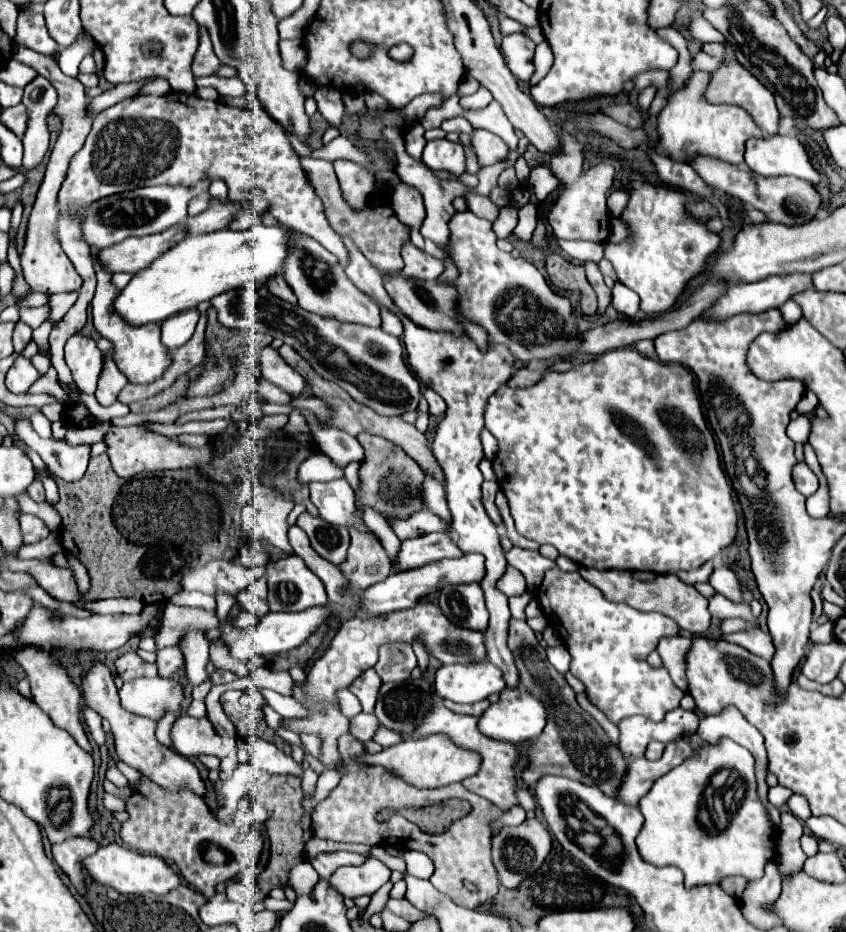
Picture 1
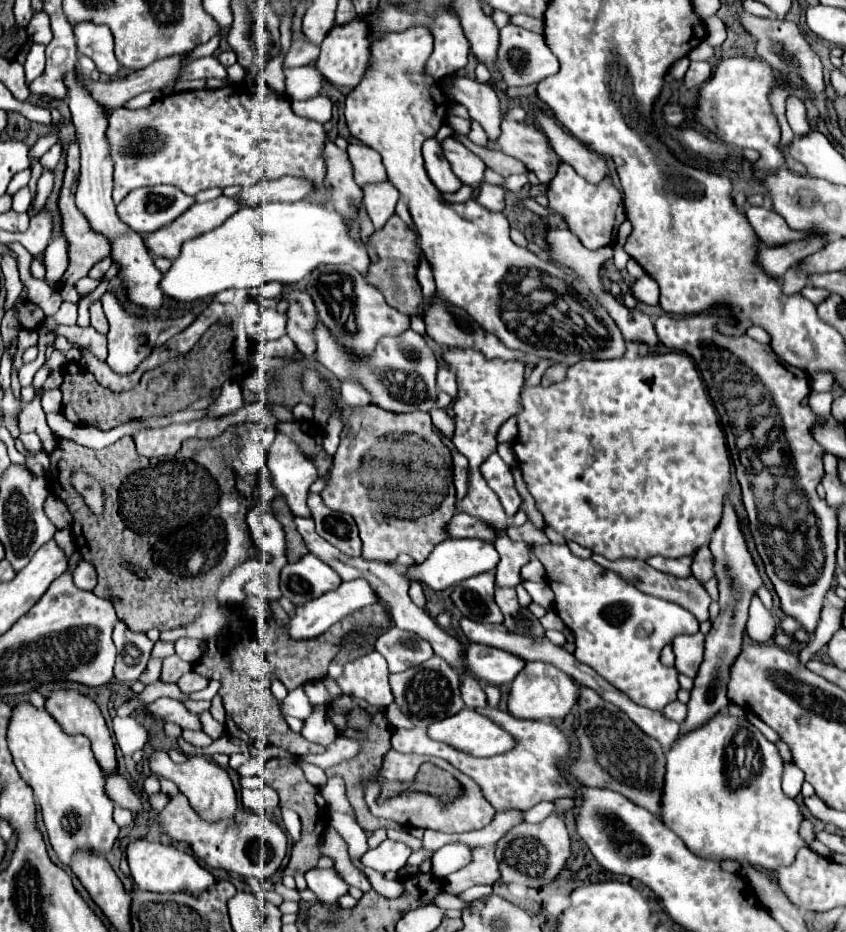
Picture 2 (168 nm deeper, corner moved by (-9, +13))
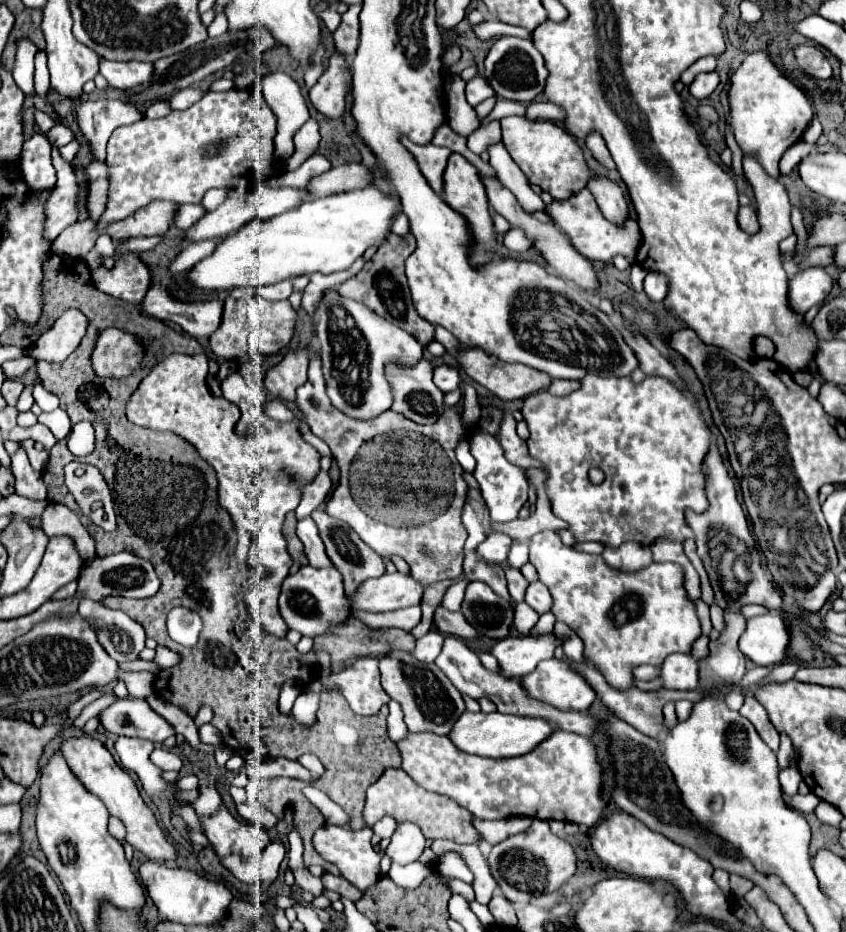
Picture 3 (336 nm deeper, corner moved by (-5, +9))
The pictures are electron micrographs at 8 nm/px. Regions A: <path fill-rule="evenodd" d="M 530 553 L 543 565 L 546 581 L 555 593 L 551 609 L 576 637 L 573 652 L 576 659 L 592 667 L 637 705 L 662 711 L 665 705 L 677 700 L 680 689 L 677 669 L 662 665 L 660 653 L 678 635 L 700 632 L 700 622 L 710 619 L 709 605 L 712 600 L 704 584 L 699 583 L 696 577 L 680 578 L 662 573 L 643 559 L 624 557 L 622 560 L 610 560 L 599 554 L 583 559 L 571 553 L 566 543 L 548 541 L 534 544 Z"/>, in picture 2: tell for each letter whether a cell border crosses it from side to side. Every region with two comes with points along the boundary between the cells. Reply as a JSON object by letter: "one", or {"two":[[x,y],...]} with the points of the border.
{"A":{"two":[[592,557],[604,568],[616,571],[625,580],[643,592],[678,603],[700,621]]}}

